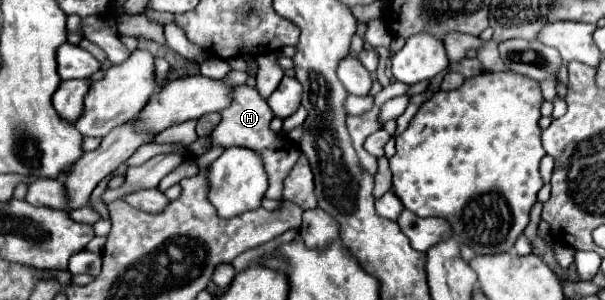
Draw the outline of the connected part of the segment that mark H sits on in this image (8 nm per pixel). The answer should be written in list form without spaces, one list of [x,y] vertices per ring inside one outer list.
[[[246,84],[236,86],[236,94],[232,94],[232,102],[228,108],[224,108],[220,112],[222,120],[220,124],[214,128],[214,132],[208,136],[212,138],[212,146],[222,146],[222,148],[232,148],[232,146],[240,146],[240,148],[248,148],[248,150],[256,150],[264,162],[264,170],[268,174],[268,190],[266,190],[266,198],[272,200],[282,200],[282,180],[286,178],[288,170],[296,164],[296,160],[300,158],[300,148],[296,142],[292,142],[288,136],[278,134],[270,128],[270,120],[274,118],[268,102],[258,94],[256,88],[250,88]]]

